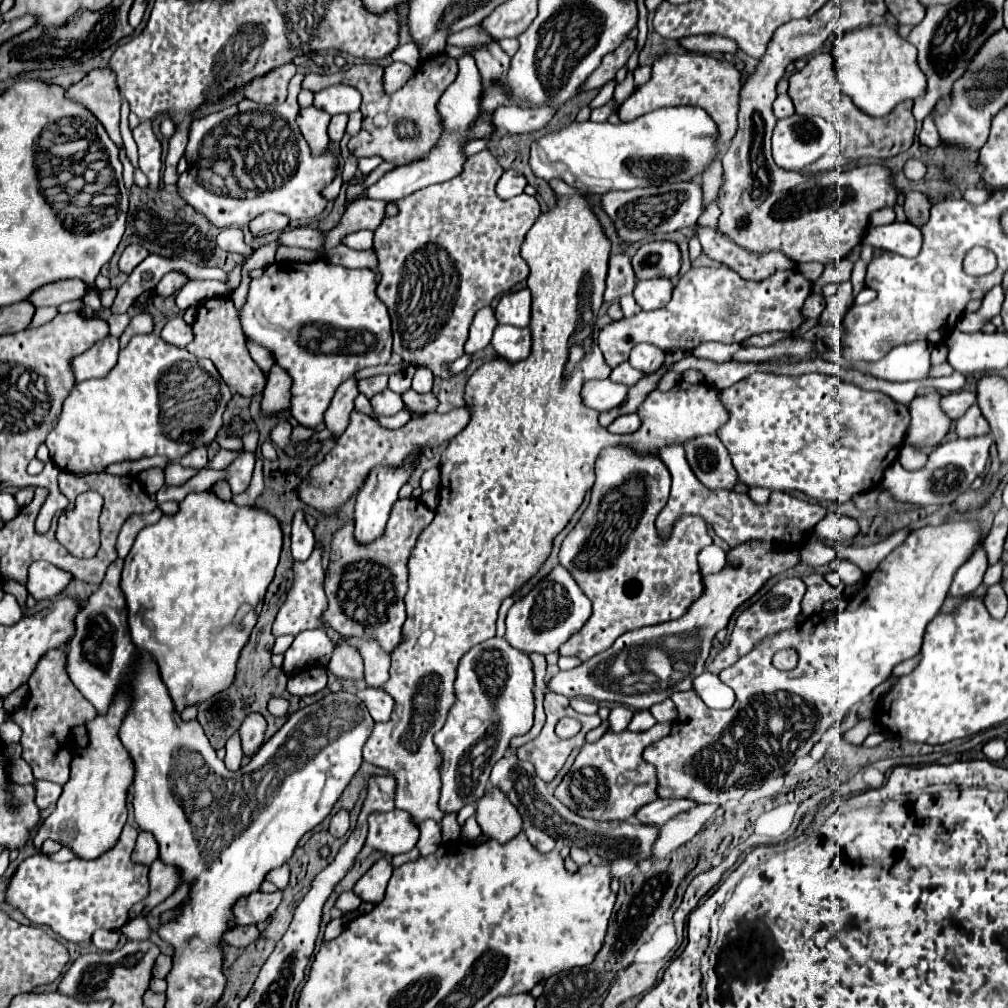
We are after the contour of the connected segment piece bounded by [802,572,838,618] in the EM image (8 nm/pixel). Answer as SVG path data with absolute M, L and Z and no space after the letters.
M814 572L810 576L804 576L802 580L808 586L808 590L804 594L804 600L802 600L802 614L806 618L812 616L814 612L820 612L824 602L828 602L828 600L838 596L838 590L832 584L828 584L826 578L822 574L818 574L818 572Z

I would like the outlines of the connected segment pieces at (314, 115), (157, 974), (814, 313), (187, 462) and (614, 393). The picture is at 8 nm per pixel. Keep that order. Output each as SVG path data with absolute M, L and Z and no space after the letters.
M314 106L298 112L296 124L298 124L302 136L306 138L314 156L322 156L328 150L328 144L330 144L330 138L328 138L328 132L326 132L328 122L330 122L330 114L322 112Z
M160 954L156 959L155 965L152 970L152 975L155 978L164 979L172 967L172 958Z
M810 294L800 310L800 314L808 320L816 320L820 316L820 312L824 310L824 298L822 296L816 296L816 294Z
M206 446L193 448L186 456L184 456L180 464L185 468L203 469L208 463L208 449Z
M592 380L586 382L584 390L582 390L582 398L586 402L586 406L598 410L598 412L606 412L610 408L620 406L626 400L628 388L624 384L616 384L612 380Z

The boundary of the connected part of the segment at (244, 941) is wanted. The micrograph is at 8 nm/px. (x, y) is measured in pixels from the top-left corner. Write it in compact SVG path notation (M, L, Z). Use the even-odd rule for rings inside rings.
M250 924L250 926L236 926L234 930L230 930L230 932L226 932L226 944L232 944L232 946L242 946L242 948L246 948L248 944L252 944L256 938L260 936L260 930L254 926L254 924Z

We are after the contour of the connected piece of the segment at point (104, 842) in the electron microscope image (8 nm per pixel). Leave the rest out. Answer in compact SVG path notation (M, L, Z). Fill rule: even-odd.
M120 686L108 706L108 712L86 722L88 746L72 752L70 778L62 786L56 810L40 824L38 834L33 838L38 850L46 838L52 838L62 846L72 848L80 858L94 860L116 844L122 826L126 824L126 800L134 784L134 758L130 758L130 752L118 738L118 728L132 704L132 696L126 690L126 686Z

